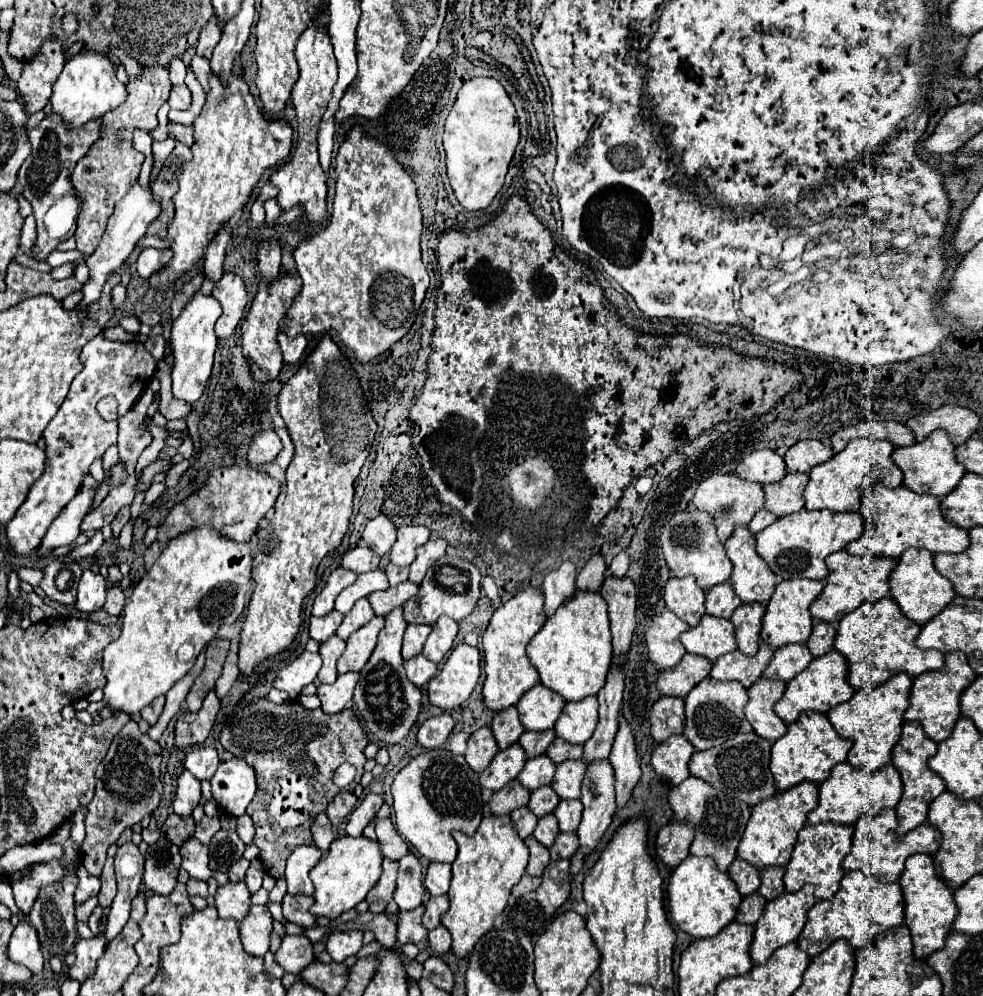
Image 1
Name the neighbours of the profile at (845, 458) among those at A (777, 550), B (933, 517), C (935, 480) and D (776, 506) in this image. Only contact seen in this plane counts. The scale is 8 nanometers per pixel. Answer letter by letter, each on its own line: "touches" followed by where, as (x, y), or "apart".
A: touches (830, 509)
B: touches (875, 485)
C: touches (896, 466)
D: touches (803, 489)

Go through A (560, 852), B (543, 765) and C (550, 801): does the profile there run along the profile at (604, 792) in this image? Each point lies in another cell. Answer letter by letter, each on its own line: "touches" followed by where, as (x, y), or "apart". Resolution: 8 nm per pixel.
A: touches (577, 840)
B: apart
C: apart

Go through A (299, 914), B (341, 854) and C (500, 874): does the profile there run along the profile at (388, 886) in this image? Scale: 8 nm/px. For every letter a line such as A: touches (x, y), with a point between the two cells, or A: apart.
A: apart
B: touches (378, 878)
C: apart

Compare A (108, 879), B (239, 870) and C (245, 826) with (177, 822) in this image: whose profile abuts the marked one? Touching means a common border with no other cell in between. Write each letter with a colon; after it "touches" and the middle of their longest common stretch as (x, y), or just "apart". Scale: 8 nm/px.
A: apart
B: apart
C: apart

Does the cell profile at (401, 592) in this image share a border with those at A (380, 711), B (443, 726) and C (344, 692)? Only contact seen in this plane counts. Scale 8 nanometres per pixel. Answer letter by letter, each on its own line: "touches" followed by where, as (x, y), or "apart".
A: touches (393, 609)
B: apart
C: apart

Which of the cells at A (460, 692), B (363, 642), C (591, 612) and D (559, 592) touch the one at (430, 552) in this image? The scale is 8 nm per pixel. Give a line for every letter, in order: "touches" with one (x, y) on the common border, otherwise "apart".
A: apart
B: apart
C: apart
D: apart

